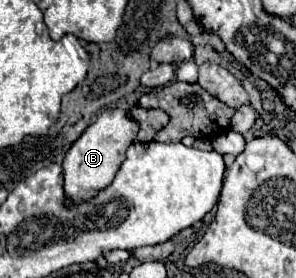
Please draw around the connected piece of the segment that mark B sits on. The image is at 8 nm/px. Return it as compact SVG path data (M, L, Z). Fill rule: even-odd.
M106 109L98 115L98 119L74 141L74 145L68 149L64 159L64 191L68 197L90 199L96 195L96 191L102 191L112 183L116 171L120 169L120 163L124 161L126 149L136 141L140 125L138 121L124 109Z

